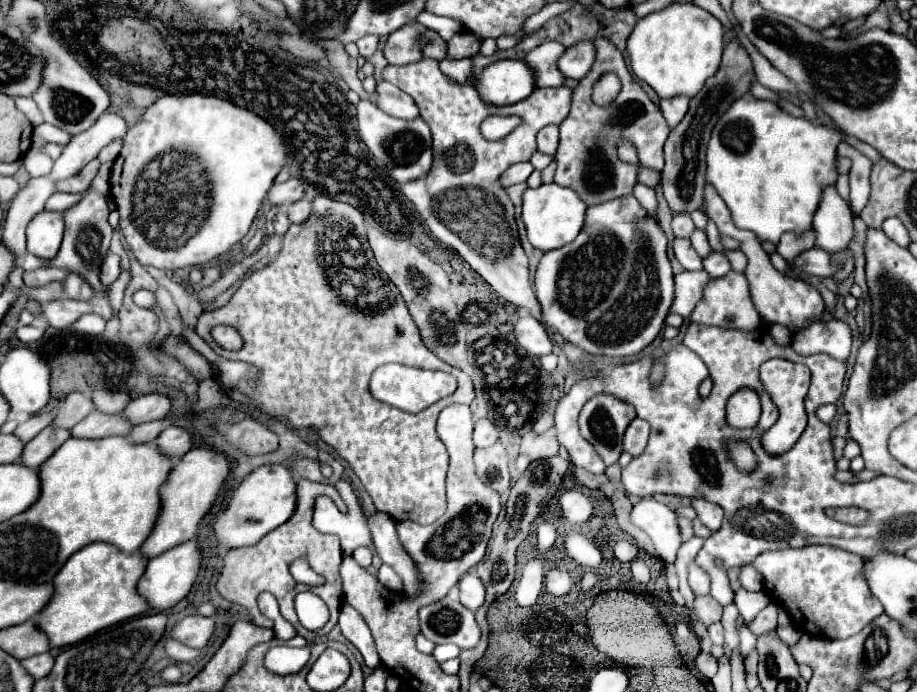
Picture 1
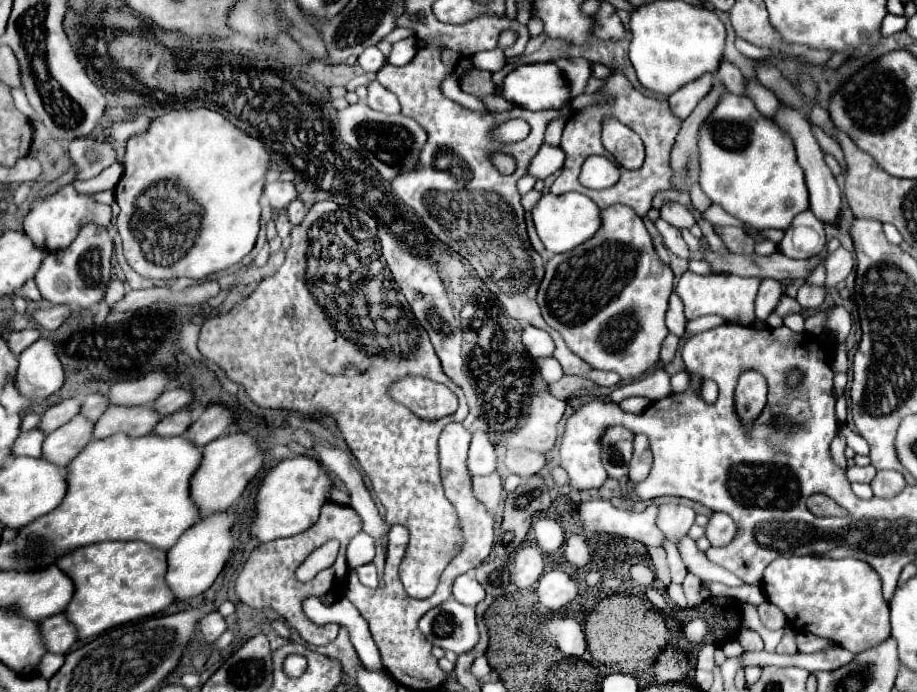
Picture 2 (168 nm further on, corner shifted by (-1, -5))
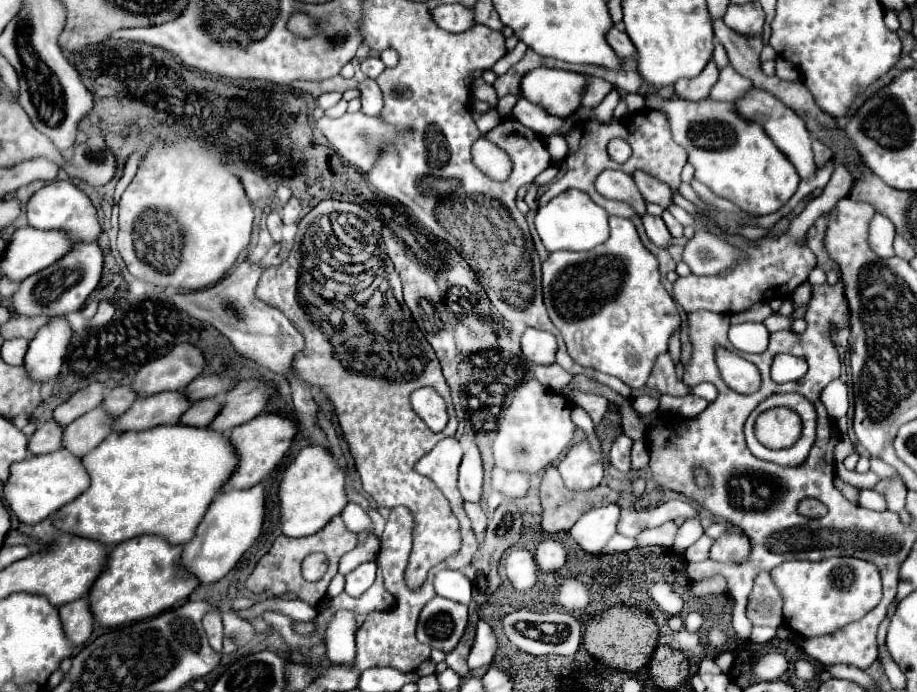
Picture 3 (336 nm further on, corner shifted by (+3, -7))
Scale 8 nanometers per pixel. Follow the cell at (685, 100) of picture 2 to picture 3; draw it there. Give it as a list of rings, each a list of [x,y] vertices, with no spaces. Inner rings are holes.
[[[709,61],[707,67],[697,77],[677,81],[675,95],[679,99],[685,99],[685,101],[701,101],[701,99],[709,97],[709,91],[717,83],[717,79],[719,79],[719,71],[713,65],[713,61]]]

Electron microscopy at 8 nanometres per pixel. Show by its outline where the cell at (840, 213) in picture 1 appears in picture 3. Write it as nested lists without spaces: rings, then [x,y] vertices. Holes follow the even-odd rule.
[[[751,89],[741,101],[735,103],[735,107],[743,119],[759,123],[765,129],[765,133],[773,139],[777,149],[781,149],[781,153],[785,153],[787,159],[795,165],[803,181],[813,177],[813,173],[817,171],[817,165],[813,161],[813,149],[811,149],[813,135],[805,129],[805,121],[799,115],[795,115],[789,107],[785,107],[781,101],[777,101],[771,93],[765,93],[763,89]]]

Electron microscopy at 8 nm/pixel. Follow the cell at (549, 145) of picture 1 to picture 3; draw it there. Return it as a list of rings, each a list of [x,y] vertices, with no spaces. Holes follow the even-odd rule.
[[[519,99],[515,109],[513,109],[513,117],[523,123],[525,127],[533,129],[537,135],[541,137],[551,137],[551,135],[557,135],[559,129],[563,127],[565,119],[561,117],[553,117],[549,115],[545,109],[541,109],[539,105],[533,105],[525,99]]]

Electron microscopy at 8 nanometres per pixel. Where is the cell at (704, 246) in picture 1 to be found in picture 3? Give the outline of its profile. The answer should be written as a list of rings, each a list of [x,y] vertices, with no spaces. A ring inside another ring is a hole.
[[[663,211],[661,217],[663,217],[663,221],[665,221],[665,225],[667,225],[667,229],[671,231],[673,237],[683,237],[683,225],[669,211]]]

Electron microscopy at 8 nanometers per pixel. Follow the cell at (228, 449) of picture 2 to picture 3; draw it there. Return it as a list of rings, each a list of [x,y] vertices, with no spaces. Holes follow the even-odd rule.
[[[273,413],[257,415],[255,419],[235,427],[231,431],[229,441],[237,453],[237,469],[231,473],[229,481],[223,485],[223,489],[219,489],[219,493],[225,493],[229,489],[249,489],[257,485],[283,459],[295,433],[297,433],[297,427],[289,415],[273,415]]]

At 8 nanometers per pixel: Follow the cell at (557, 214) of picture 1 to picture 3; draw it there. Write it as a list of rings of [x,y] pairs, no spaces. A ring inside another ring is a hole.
[[[569,189],[555,199],[551,199],[545,207],[539,207],[535,215],[535,229],[549,253],[553,251],[589,251],[597,245],[601,245],[609,237],[609,225],[607,225],[607,213],[597,203],[591,201],[591,197],[583,191]]]

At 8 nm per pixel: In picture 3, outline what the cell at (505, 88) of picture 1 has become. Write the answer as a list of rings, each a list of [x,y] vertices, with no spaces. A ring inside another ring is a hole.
[[[537,67],[521,81],[521,97],[541,105],[547,113],[569,117],[581,105],[585,77],[573,71]]]

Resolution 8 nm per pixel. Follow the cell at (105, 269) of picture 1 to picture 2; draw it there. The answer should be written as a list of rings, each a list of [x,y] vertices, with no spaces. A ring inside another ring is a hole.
[[[115,279],[111,285],[109,285],[109,289],[107,289],[107,293],[105,293],[105,303],[109,305],[109,307],[113,307],[121,297],[123,297],[123,293],[125,293],[125,289],[123,289],[123,283],[119,281],[119,279]]]

